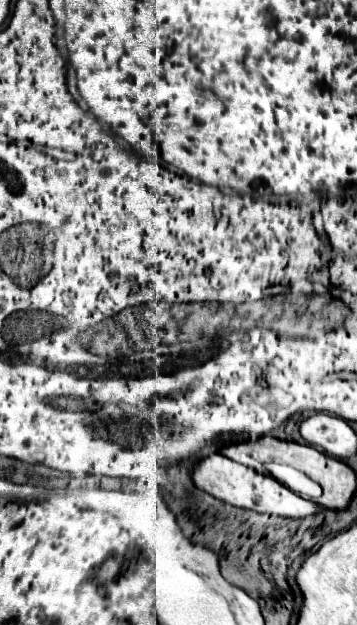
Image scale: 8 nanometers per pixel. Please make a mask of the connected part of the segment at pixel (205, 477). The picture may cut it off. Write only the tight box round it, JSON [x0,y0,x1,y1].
[192,454,322,518]

